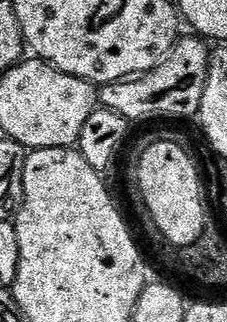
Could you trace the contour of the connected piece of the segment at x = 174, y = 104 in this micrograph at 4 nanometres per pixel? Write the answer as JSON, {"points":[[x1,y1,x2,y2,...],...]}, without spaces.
{"points":[[181,37,168,59,149,74,141,74,122,82,105,82,99,87,98,102,105,110,113,110,129,123,148,122,151,118,192,118,200,112,202,92,206,88,210,46,199,37]]}

